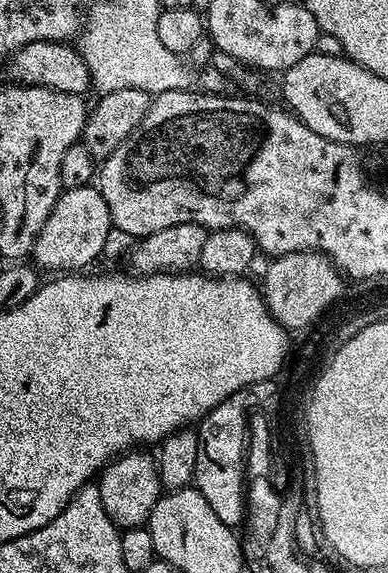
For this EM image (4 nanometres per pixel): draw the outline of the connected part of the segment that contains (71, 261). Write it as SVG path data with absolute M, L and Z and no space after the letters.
M90 184L83 188L62 189L57 197L55 208L51 208L51 216L47 216L47 224L39 232L33 245L32 261L42 271L81 272L89 266L105 250L109 242L109 230L114 229L111 212L107 208L107 200L103 200L100 189Z

